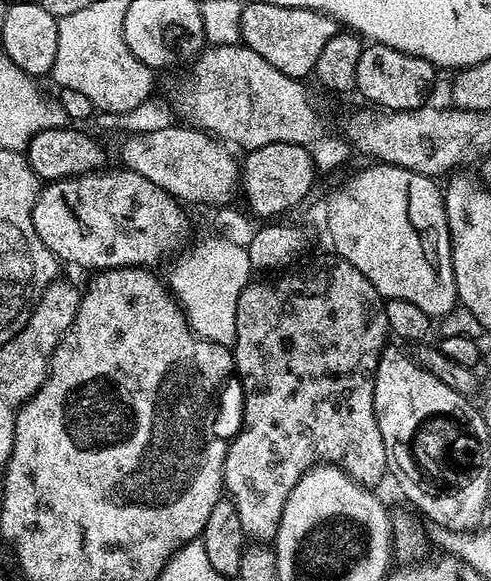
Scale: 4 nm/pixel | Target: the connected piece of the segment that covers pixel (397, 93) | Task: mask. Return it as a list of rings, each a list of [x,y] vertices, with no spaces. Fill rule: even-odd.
[[[367,43],[356,66],[356,92],[367,100],[367,105],[387,112],[407,112],[423,107],[434,88],[436,69],[432,62],[392,50],[392,46]]]

